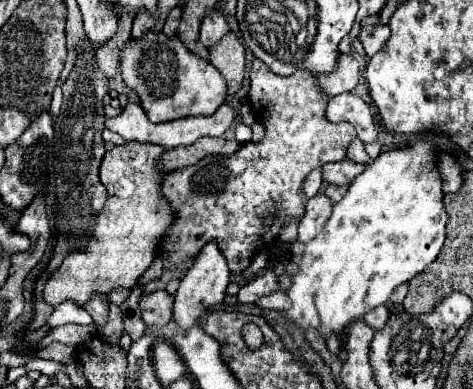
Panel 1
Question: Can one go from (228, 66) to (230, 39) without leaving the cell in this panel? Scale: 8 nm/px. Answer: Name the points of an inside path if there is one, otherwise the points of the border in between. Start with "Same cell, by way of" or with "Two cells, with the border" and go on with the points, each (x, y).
Same cell, by way of (226, 53)

